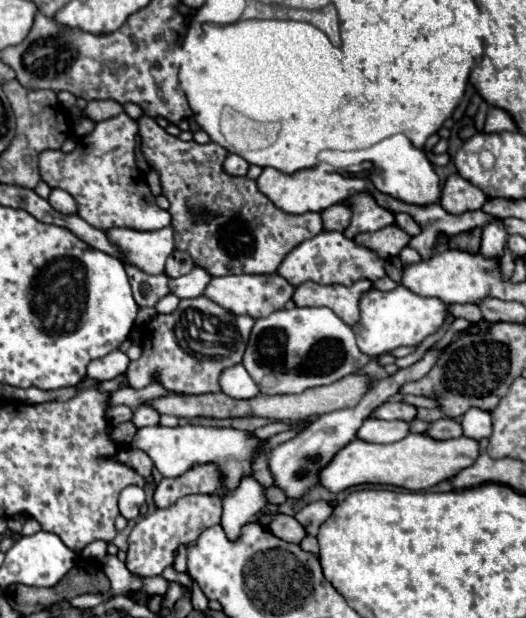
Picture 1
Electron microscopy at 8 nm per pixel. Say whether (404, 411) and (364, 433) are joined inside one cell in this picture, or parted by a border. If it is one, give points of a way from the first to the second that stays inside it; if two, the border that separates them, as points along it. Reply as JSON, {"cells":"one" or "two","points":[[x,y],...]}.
{"cells":"two","points":[[370,417],[390,421],[406,420],[410,423]]}

